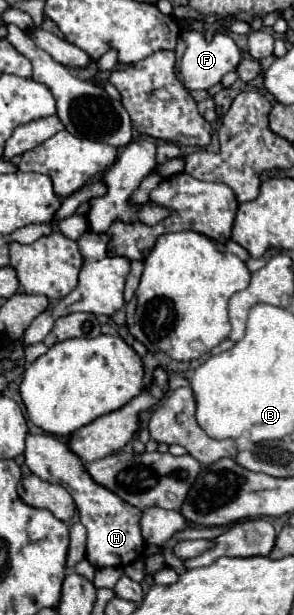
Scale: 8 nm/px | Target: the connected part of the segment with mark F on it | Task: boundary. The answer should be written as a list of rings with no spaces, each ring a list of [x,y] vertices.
[[[189,30],[183,32],[181,38],[185,40],[185,52],[179,62],[179,74],[181,74],[181,84],[187,90],[209,90],[211,86],[219,84],[221,78],[227,72],[231,72],[241,60],[241,52],[237,44],[223,32],[215,32],[213,38],[207,40],[201,30]]]

